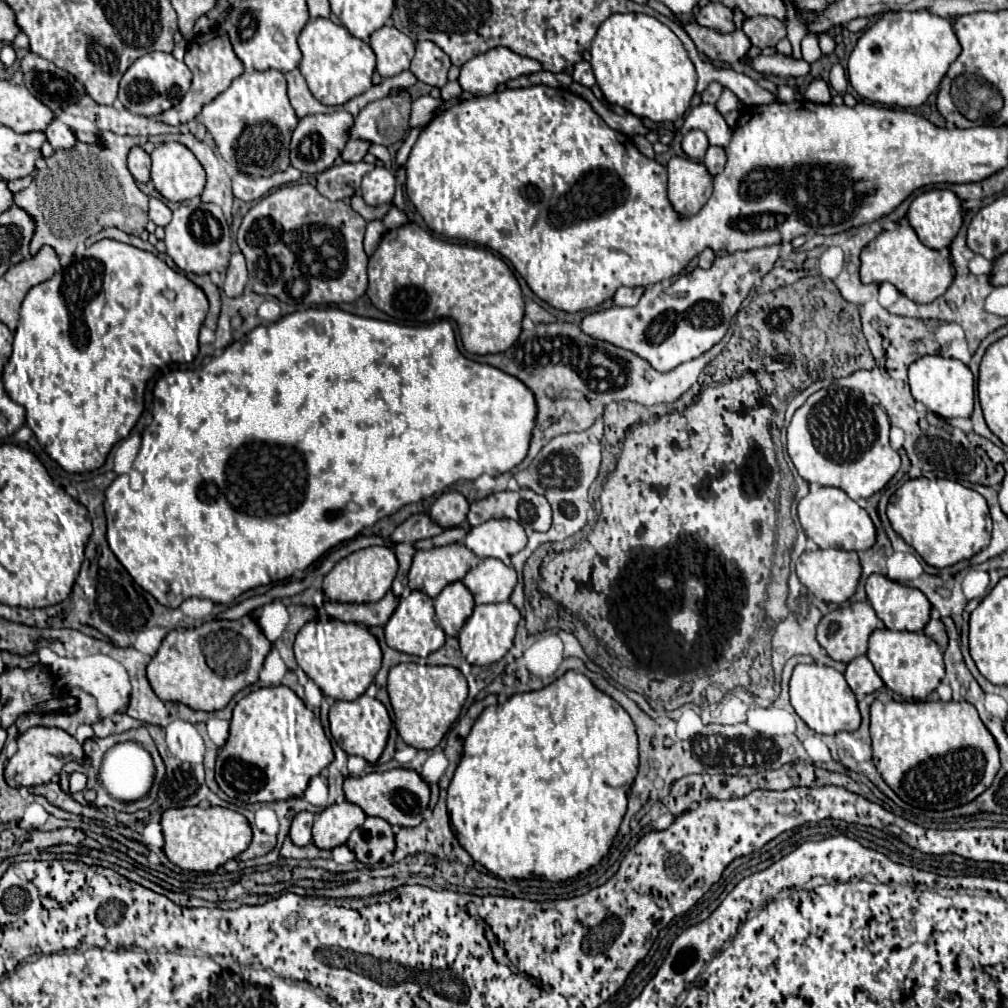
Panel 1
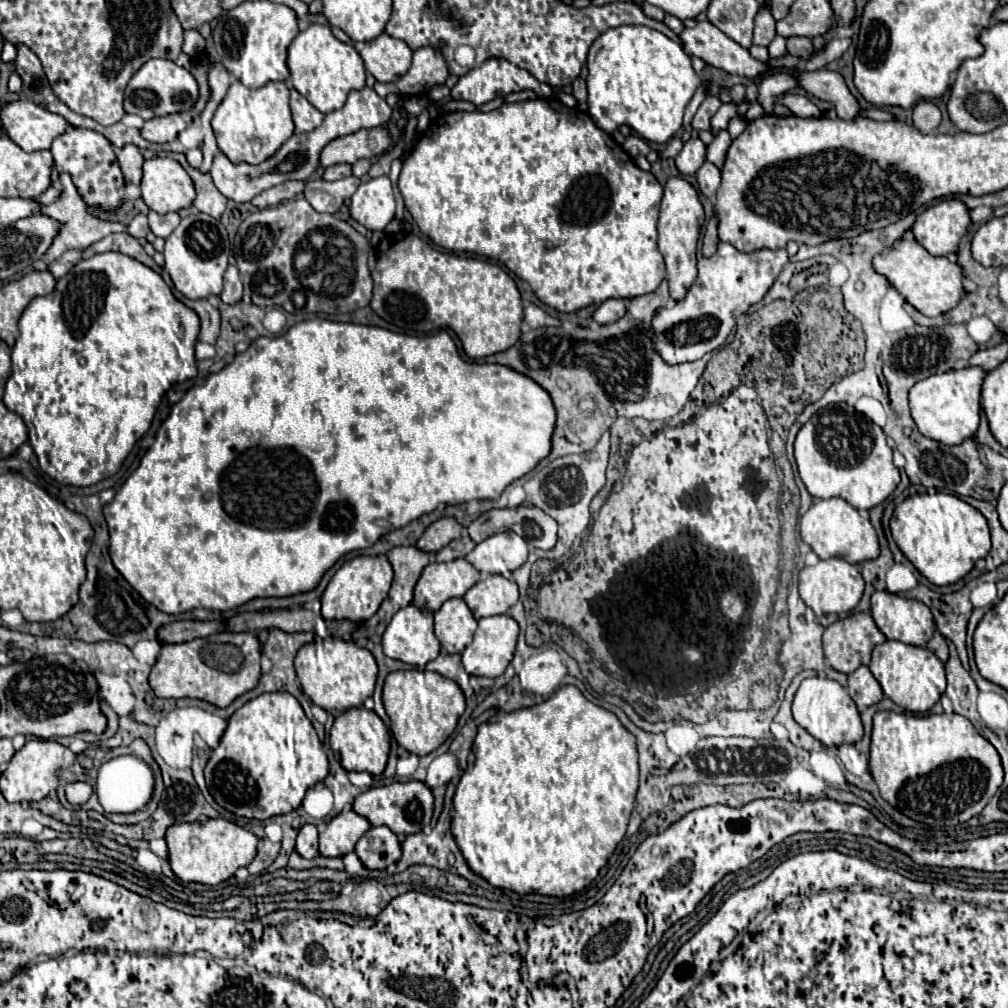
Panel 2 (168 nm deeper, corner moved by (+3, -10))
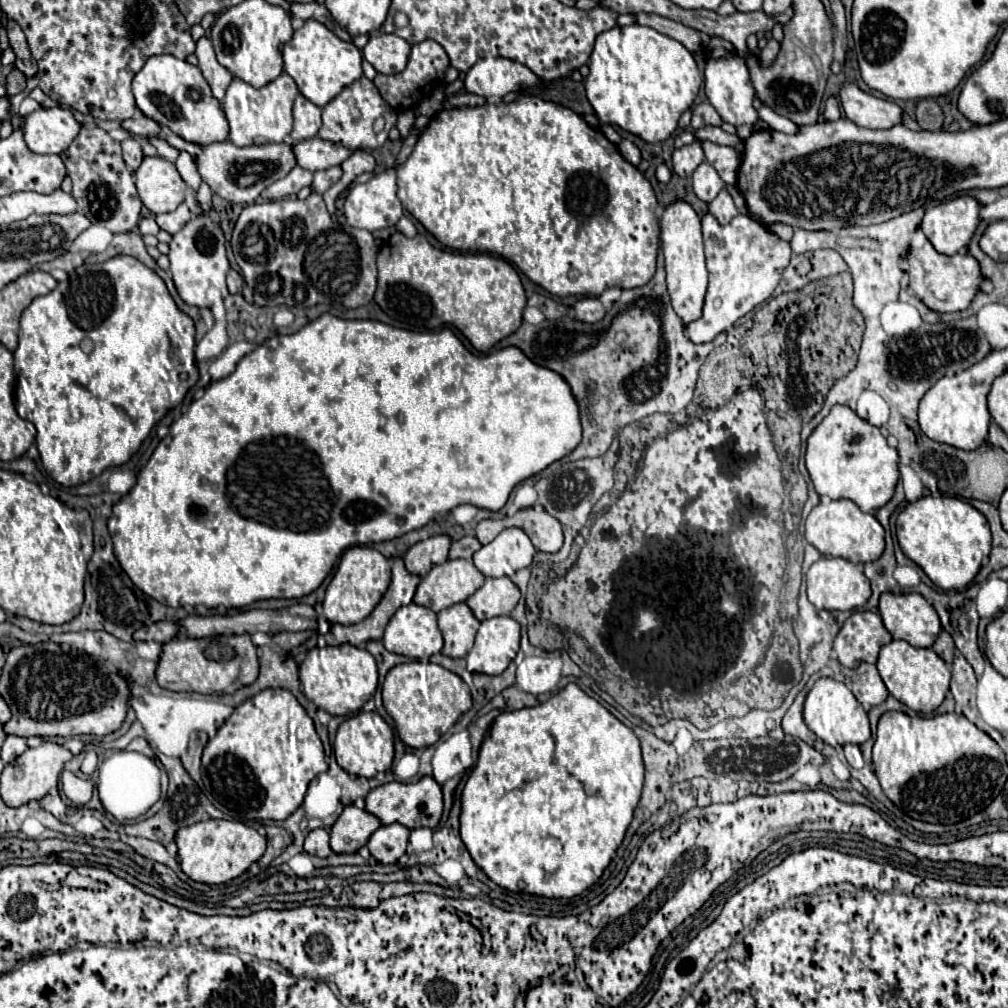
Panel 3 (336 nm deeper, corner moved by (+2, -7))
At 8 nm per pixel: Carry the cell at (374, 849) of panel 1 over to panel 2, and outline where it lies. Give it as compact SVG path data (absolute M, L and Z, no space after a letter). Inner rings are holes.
M371 827L355 845L355 853L367 869L385 869L401 857L397 835L389 827Z

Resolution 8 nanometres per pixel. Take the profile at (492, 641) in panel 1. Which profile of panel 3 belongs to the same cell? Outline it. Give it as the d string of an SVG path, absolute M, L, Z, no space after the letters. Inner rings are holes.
M510 616L484 620L476 632L474 648L466 662L470 672L498 676L506 670L520 648L520 624Z

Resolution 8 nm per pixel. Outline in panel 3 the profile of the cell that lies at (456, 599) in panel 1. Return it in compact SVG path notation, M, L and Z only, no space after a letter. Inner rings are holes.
M454 604L438 612L438 628L444 636L442 654L450 658L464 658L474 644L478 626L480 622L466 604Z

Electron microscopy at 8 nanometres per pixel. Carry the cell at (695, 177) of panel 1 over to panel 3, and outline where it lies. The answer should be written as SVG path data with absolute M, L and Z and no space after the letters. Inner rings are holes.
M674 202L668 206L660 220L660 242L666 258L666 282L672 298L674 312L684 324L700 318L704 306L704 294L708 288L708 270L704 260L704 244L702 244L702 226L700 216L686 202Z

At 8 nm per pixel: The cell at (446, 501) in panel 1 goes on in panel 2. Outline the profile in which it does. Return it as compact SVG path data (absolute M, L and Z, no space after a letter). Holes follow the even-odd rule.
M441 517L425 529L421 539L417 541L417 547L427 553L435 553L441 547L445 547L449 541L461 537L461 531L463 531L463 525L457 523L455 517Z

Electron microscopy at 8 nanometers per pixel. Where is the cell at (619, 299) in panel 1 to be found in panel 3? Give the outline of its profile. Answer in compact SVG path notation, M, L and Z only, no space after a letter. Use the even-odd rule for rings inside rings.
M582 298L574 304L574 314L580 322L598 322L604 318L606 308L598 298Z

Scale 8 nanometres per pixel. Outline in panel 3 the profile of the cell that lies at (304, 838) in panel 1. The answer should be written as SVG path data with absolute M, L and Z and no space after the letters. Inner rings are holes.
M318 828L318 830L312 830L308 836L306 836L306 842L304 842L304 850L312 856L320 856L320 858L326 858L332 854L332 848L330 848L330 834L326 828Z

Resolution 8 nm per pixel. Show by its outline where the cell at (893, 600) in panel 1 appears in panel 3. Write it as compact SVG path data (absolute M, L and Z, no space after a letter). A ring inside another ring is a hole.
M882 594L878 612L892 638L932 648L942 626L932 604L920 594Z

